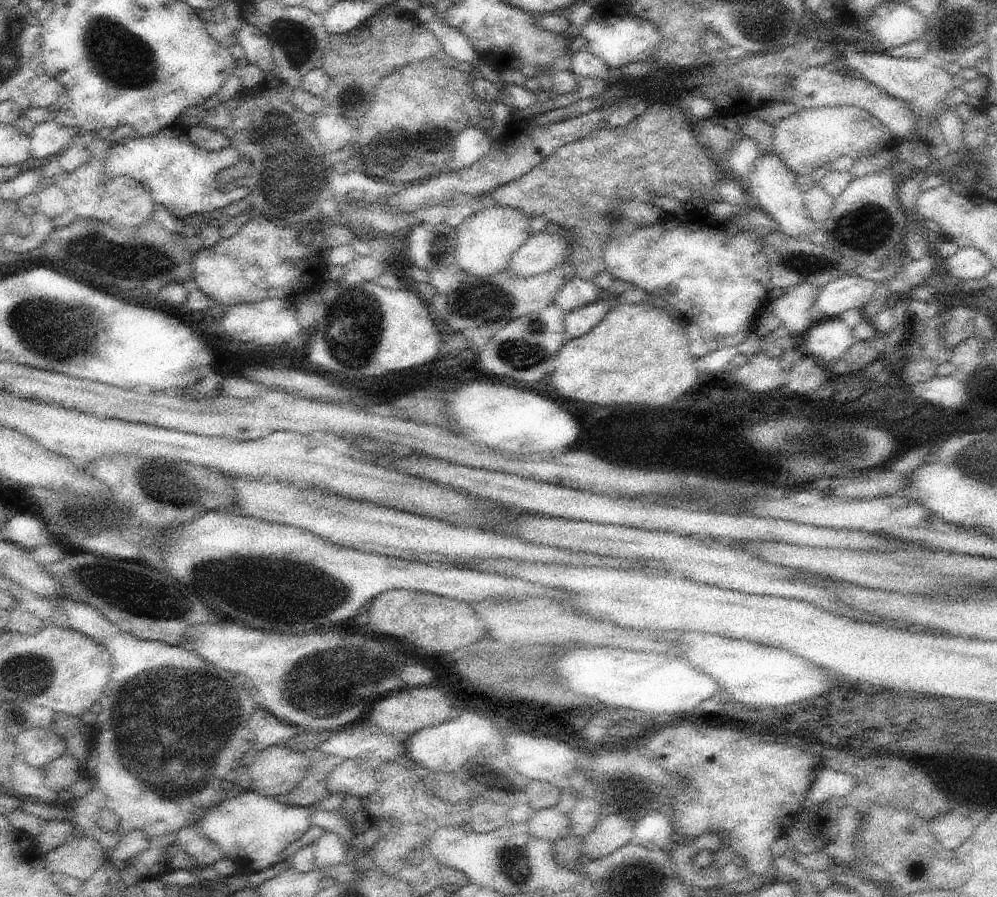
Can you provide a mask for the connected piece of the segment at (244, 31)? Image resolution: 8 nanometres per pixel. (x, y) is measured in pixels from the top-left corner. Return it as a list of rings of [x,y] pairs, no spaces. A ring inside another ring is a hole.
[[[243,22],[243,26],[237,30],[237,42],[243,50],[243,62],[255,64],[261,72],[275,68],[271,60],[271,44],[257,28]]]

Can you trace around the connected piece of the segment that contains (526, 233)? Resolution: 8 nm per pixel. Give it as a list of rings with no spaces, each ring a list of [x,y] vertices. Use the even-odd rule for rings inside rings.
[[[495,204],[493,208],[475,212],[469,220],[465,220],[459,228],[455,228],[457,230],[457,240],[455,240],[457,266],[467,276],[479,276],[479,278],[493,276],[493,274],[509,268],[511,258],[531,236],[531,228],[529,228],[531,222],[533,222],[533,218],[515,206]]]

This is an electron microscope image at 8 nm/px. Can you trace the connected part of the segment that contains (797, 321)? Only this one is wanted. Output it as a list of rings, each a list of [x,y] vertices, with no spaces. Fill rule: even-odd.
[[[799,282],[783,290],[777,298],[767,298],[765,306],[781,326],[787,326],[791,338],[803,338],[803,332],[811,326],[809,310],[817,298],[817,288],[813,282]]]

